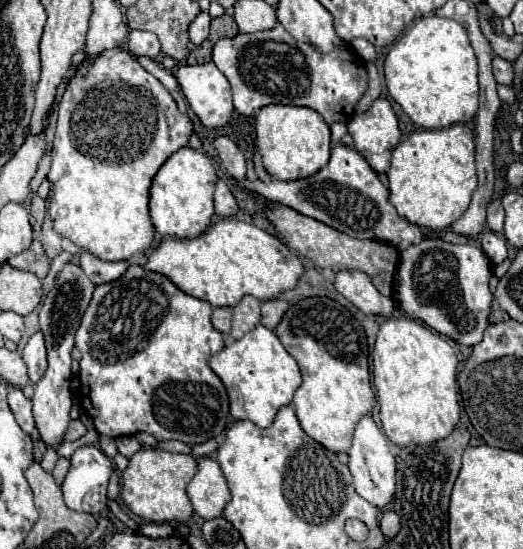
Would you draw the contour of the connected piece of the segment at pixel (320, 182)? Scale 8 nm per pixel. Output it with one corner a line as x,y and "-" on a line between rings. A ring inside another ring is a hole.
336,145
332,149
330,163
322,167
316,175
296,179
296,181
280,181
272,179
270,183
264,181
242,181
242,187
256,191
264,199
292,207
294,211
312,217
320,223
326,223
346,235
356,239
376,239
394,245
398,251
408,249
412,243
420,241
420,229
410,225
408,221
400,219
396,209
388,203
388,187
380,181
380,177
372,171
368,161
352,147

